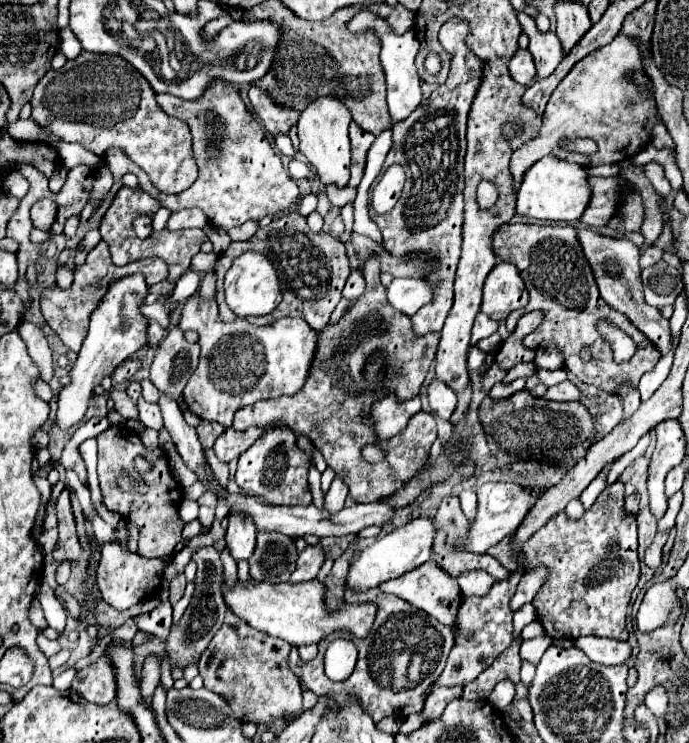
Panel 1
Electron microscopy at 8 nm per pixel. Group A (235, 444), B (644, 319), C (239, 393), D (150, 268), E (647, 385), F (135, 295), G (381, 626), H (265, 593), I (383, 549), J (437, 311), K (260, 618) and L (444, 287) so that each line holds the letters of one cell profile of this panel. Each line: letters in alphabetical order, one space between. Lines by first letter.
A
B
C
D
E
F
G
H K
I
J L

